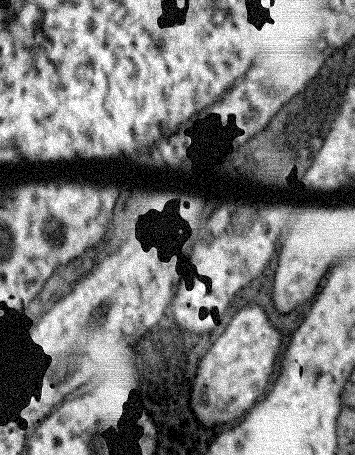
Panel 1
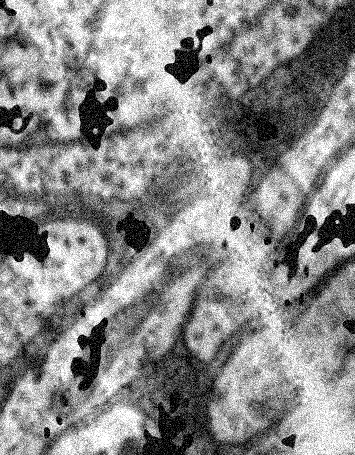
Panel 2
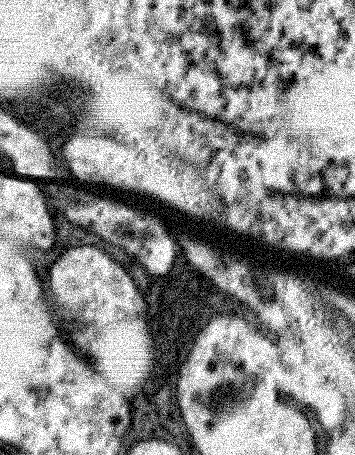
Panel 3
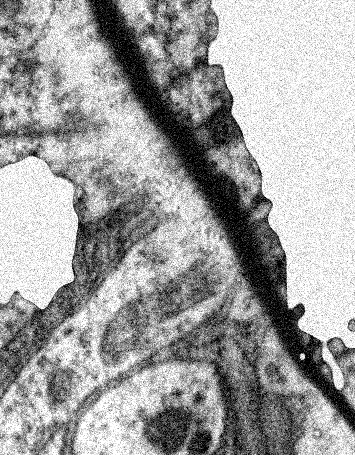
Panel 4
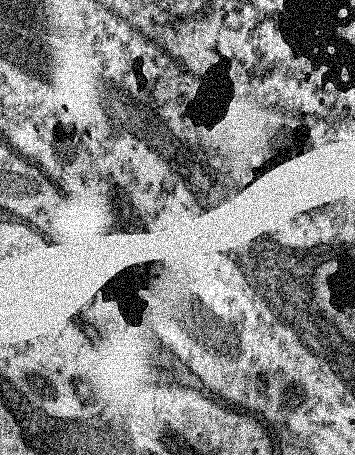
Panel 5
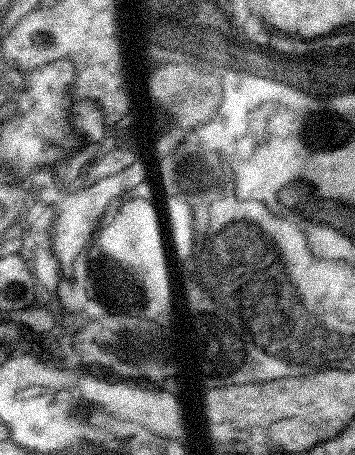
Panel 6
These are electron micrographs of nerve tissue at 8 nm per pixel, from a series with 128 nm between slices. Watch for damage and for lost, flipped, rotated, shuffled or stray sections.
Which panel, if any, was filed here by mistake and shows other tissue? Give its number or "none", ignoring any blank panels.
6

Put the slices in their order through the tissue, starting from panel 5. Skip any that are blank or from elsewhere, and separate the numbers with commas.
5, 4, 3, 2, 1

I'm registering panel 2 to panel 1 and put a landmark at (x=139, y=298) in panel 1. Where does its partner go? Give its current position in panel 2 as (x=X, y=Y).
(x=143, y=327)

